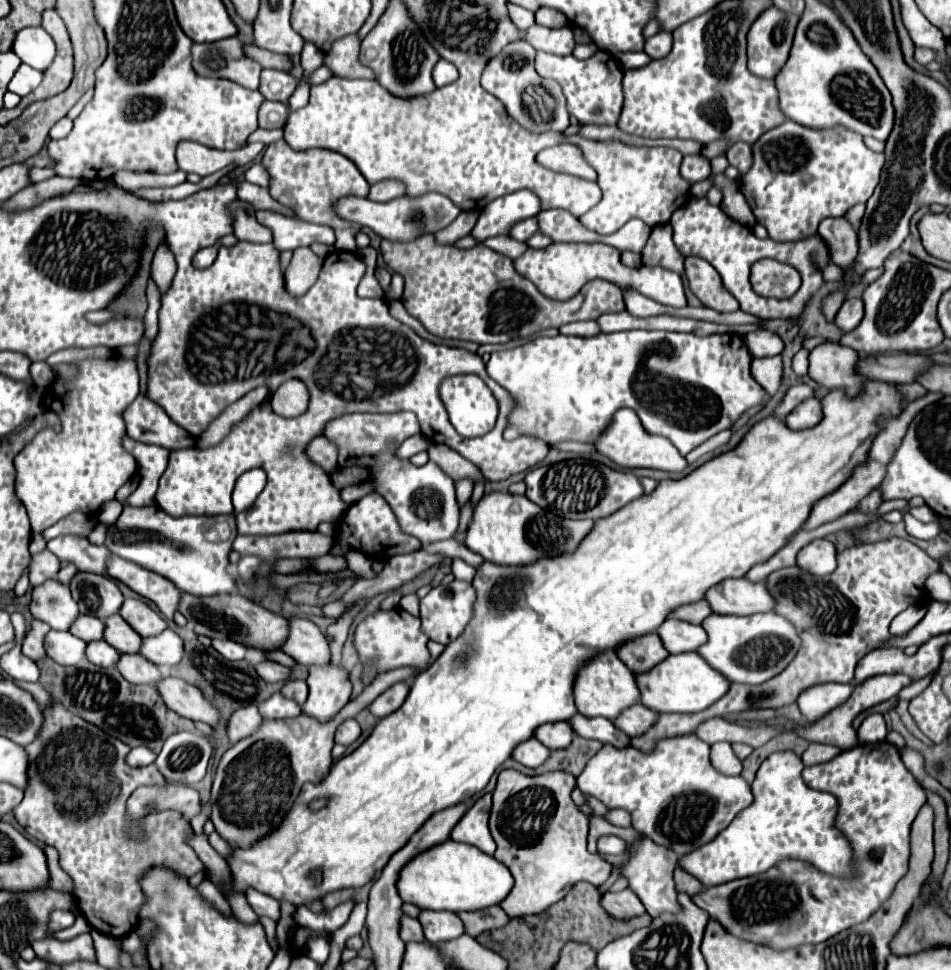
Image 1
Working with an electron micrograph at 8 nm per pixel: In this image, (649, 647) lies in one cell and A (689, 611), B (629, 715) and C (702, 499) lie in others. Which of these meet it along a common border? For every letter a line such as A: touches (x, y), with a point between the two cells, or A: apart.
A: apart
B: apart
C: touches (634, 637)

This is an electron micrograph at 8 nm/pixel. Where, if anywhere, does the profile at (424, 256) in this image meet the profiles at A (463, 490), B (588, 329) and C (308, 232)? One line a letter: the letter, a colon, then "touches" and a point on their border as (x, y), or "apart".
A: apart
B: touches (576, 321)
C: apart

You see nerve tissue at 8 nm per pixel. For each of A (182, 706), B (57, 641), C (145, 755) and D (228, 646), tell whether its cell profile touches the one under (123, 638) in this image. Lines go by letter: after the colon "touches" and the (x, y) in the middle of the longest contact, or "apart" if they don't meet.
A: apart
B: apart
C: apart
D: apart

